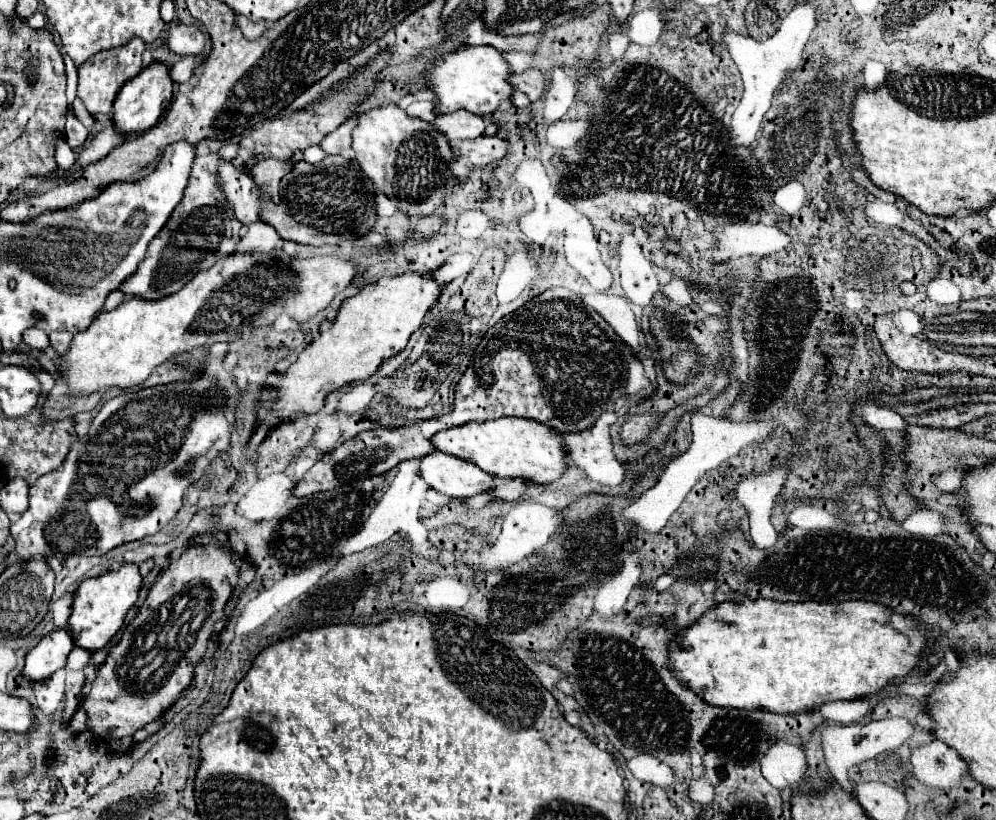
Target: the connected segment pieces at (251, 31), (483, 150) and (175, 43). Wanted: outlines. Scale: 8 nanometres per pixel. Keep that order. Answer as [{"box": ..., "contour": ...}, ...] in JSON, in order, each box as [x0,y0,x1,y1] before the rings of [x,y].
[{"box":[236,15,270,37],"contour":[[[236,15],[236,19],[246,37],[260,37],[270,27],[270,23],[250,23],[248,19],[242,19],[240,15]]]},{"box":[458,135,508,167],"contour":[[[480,135],[476,139],[468,139],[458,145],[458,159],[466,159],[474,167],[484,167],[488,163],[502,159],[506,151],[508,151],[508,143],[502,137]]]},{"box":[164,23,204,55],"contour":[[[172,23],[168,37],[164,37],[164,45],[174,55],[198,55],[204,49],[204,35],[196,25]]]}]

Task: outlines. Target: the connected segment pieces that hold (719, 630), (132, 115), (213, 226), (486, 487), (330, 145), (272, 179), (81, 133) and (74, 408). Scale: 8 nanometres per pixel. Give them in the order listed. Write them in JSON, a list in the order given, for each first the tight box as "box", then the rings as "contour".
[{"box":[668,599,926,713],"contour":[[[754,599],[744,603],[716,603],[704,615],[698,617],[690,627],[682,629],[668,647],[668,669],[674,671],[674,677],[714,707],[734,707],[734,709],[770,709],[772,713],[800,713],[820,707],[828,701],[852,701],[872,691],[884,689],[888,683],[896,679],[904,679],[916,665],[920,651],[926,647],[926,637],[922,631],[910,623],[910,619],[902,619],[902,615],[894,615],[888,607],[874,601],[842,601],[842,603],[816,603],[816,601],[772,601],[772,599]]]},{"box":[112,63,174,135],"contour":[[[152,63],[130,83],[126,83],[114,99],[112,125],[116,127],[116,131],[120,135],[142,135],[152,129],[164,115],[164,109],[168,109],[168,105],[172,103],[172,85],[174,83],[168,75],[168,67],[162,63]]]},{"box":[120,153,242,301],"contour":[[[208,153],[194,159],[182,201],[174,209],[166,227],[162,227],[162,231],[152,239],[146,251],[146,259],[140,263],[138,271],[130,279],[126,279],[126,283],[122,283],[120,291],[124,295],[136,295],[148,301],[168,297],[180,291],[196,273],[212,267],[220,257],[234,251],[242,225],[234,217],[222,191],[218,191],[216,187],[218,165],[218,153]]]},{"box":[420,451,492,499],"contour":[[[440,451],[420,459],[420,477],[428,483],[428,487],[452,499],[470,499],[492,491],[490,475],[464,459],[454,459],[452,455],[442,455]]]},{"box":[320,119,354,155],"contour":[[[354,119],[342,123],[336,131],[328,133],[322,141],[320,141],[320,147],[326,155],[338,155],[340,149],[344,147],[350,147],[350,131],[354,127]]]},{"box":[250,159,290,203],"contour":[[[264,159],[254,165],[254,171],[250,177],[254,183],[260,187],[262,195],[270,197],[274,203],[280,203],[280,193],[278,193],[278,181],[282,175],[290,171],[290,161],[276,161],[276,159]]]},{"box":[66,111,88,151],"contour":[[[68,111],[68,121],[66,121],[66,141],[68,145],[76,151],[78,147],[82,147],[86,143],[88,131],[84,129],[84,125],[76,119],[76,115],[72,111]]]},{"box":[42,379,100,421],"contour":[[[56,379],[56,385],[48,391],[48,397],[42,405],[42,417],[46,421],[62,421],[80,411],[92,411],[100,397],[100,393],[94,393],[86,399],[70,399],[66,395],[66,383],[62,383],[62,379]]]}]

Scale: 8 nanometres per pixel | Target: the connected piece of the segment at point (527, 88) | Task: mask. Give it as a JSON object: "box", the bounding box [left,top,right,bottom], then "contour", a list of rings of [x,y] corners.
{"box":[508,69,546,101],"contour":[[[526,69],[522,73],[512,73],[512,75],[508,75],[508,81],[514,89],[522,91],[530,101],[540,99],[544,85],[546,85],[544,75],[538,69]]]}

